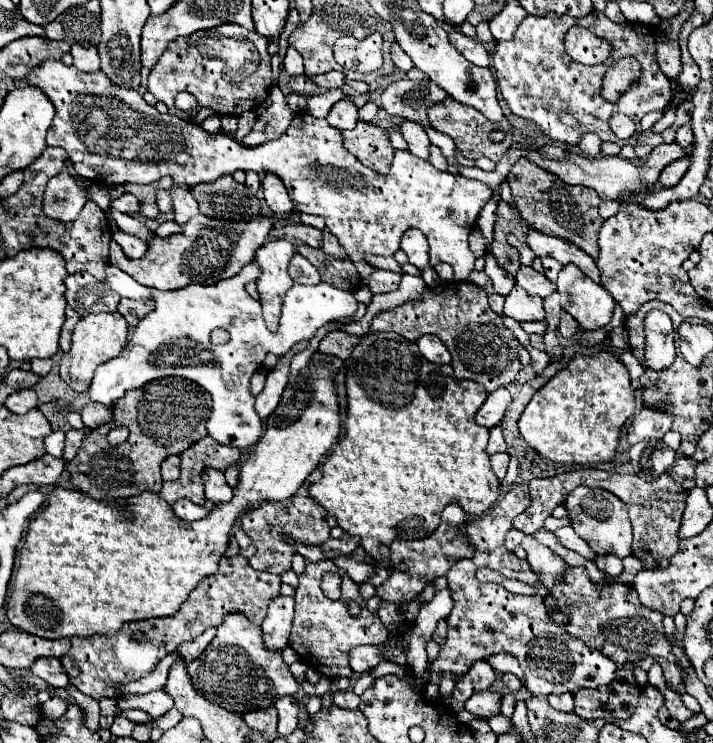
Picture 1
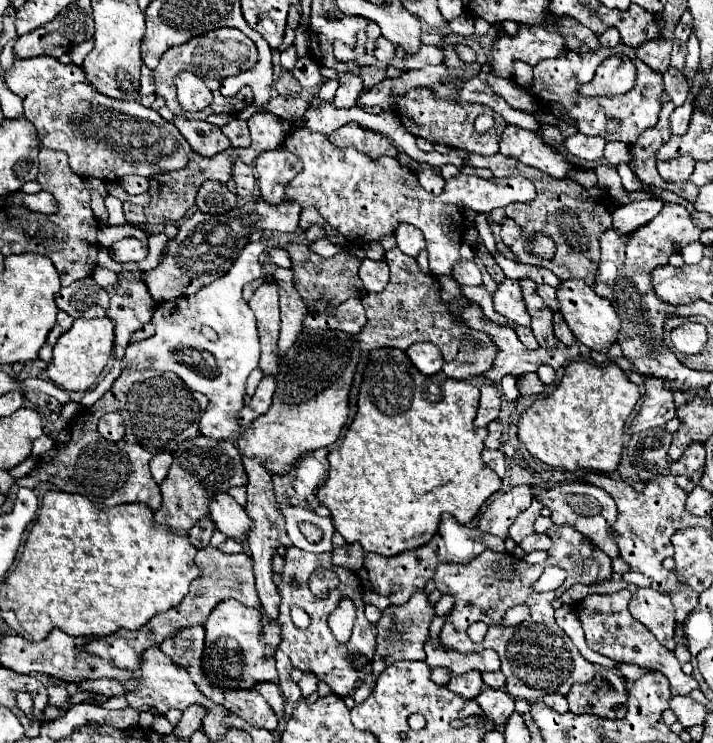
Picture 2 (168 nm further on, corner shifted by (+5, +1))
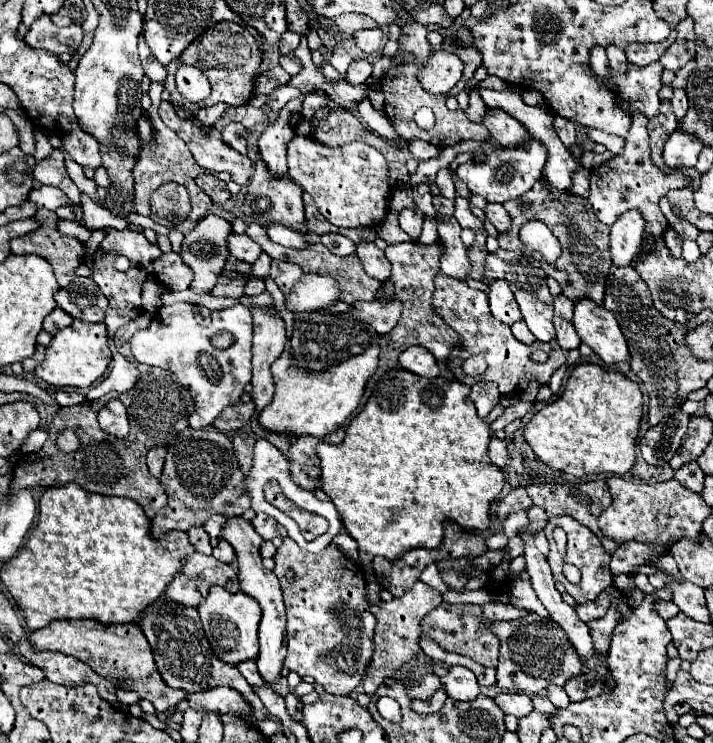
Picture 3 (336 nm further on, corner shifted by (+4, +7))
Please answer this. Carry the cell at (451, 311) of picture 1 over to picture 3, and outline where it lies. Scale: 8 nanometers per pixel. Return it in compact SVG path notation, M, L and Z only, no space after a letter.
M437 240L429 246L419 242L403 242L385 248L387 260L393 264L391 280L395 284L395 296L403 302L403 314L399 324L391 330L389 338L403 346L423 346L427 348L437 362L447 362L449 352L457 346L459 336L433 312L433 278L439 274L439 260L443 256L443 242Z

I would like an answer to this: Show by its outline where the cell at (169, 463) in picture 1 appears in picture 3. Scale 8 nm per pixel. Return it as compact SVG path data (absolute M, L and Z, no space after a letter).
M163 446L151 448L151 450L147 452L147 468L149 468L151 476L155 476L155 478L161 476L163 462L165 462L165 448L163 448Z

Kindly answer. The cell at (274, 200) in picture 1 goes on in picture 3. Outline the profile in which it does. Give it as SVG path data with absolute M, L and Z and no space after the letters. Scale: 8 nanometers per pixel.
M289 100L259 138L259 152L275 176L287 174L287 144L295 136L295 126L301 120L301 100Z

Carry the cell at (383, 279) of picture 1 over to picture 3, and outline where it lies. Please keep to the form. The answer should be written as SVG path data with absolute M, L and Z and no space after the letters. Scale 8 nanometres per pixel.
M359 242L355 252L365 268L365 272L381 282L385 282L391 276L391 262L387 260L385 252L379 250L373 242Z

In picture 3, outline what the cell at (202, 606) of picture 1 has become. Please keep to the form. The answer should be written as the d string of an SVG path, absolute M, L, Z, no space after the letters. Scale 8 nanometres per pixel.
M193 552L191 556L187 556L181 572L167 586L165 596L185 606L197 608L207 598L209 588L215 584L221 588L229 588L229 592L237 592L237 572L229 564L221 564L213 556Z

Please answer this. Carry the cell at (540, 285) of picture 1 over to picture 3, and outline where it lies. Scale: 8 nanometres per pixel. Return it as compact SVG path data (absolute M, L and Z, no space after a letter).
M561 294L561 296L557 296L557 298L553 300L553 306L555 306L555 316L565 318L565 320L571 322L571 316L573 316L573 302L571 302L569 298L565 298L565 296Z

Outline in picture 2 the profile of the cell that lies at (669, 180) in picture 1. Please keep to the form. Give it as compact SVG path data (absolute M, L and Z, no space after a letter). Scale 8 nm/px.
M680 156L668 162L658 162L658 172L666 182L686 182L694 172L694 160L690 156Z

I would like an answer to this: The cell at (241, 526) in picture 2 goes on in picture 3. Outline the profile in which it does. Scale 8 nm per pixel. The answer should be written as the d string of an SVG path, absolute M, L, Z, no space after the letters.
M241 516L237 518L229 518L229 522L223 528L223 538L235 548L237 554L237 564L239 564L239 584L243 588L245 594L253 596L261 610L263 610L263 618L259 624L259 656L257 656L257 668L259 674L263 676L265 684L275 684L281 676L281 668L283 668L283 660L285 660L285 606L283 606L283 596L281 596L281 586L277 576L271 570L265 570L261 566L261 556L259 556L259 544L263 542L263 538L255 532L255 528L251 526L251 522L243 520Z

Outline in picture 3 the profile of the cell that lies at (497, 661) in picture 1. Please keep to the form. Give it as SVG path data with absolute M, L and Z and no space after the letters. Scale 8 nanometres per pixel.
M489 602L483 606L473 604L439 604L435 610L431 610L423 620L421 628L423 632L433 638L443 650L457 652L461 656L467 656L475 660L481 666L495 668L497 666L497 654L499 654L499 638L489 630L489 626L495 621L509 621L527 616L528 612L515 608L511 604L501 602Z

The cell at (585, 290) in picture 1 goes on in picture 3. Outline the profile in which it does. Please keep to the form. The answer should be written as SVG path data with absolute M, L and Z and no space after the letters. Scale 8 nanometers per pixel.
M583 298L575 304L573 326L579 338L607 364L629 362L627 340L613 316L613 312Z

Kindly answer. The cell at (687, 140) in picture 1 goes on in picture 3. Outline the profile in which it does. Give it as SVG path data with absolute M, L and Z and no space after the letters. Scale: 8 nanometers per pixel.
M673 90L671 104L673 104L673 112L675 112L677 120L683 120L683 116L687 112L687 96L685 96L685 90Z

